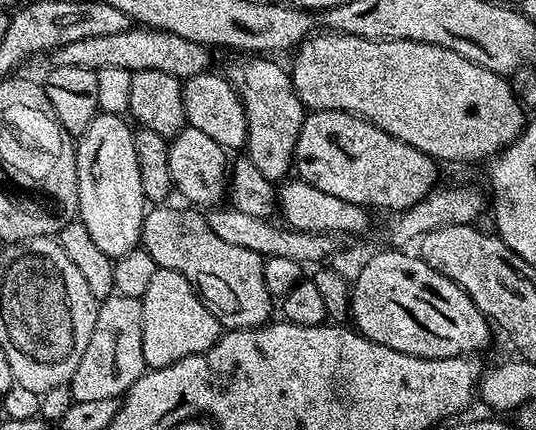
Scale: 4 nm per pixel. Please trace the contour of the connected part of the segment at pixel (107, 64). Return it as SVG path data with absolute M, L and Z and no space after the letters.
M131 25L121 33L103 33L103 37L83 37L79 41L55 47L51 52L51 63L53 67L78 67L95 72L108 68L127 69L132 72L159 69L159 73L171 73L171 77L184 81L210 70L209 55L210 48L201 43L187 41L187 37L150 29L144 25Z

